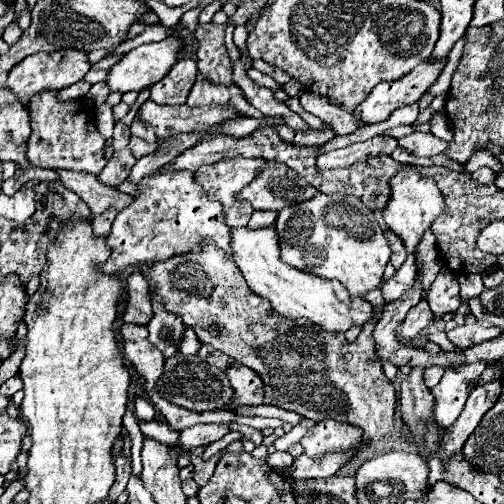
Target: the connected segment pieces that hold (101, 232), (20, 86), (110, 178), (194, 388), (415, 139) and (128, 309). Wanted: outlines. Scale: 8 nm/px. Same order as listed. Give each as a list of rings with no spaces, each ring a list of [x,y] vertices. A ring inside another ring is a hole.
[[[109,208],[104,214],[94,216],[92,229],[95,236],[100,237],[110,233],[112,223],[117,213],[115,208]]]
[[[58,50],[58,52],[36,52],[20,60],[8,74],[8,86],[16,94],[16,98],[28,106],[30,98],[34,94],[42,94],[46,90],[60,90],[64,86],[70,86],[84,78],[84,74],[90,70],[90,62],[86,60],[86,54],[80,50]]]
[[[130,148],[114,152],[114,158],[104,166],[104,170],[98,174],[100,182],[104,182],[106,186],[118,186],[120,182],[126,180],[126,174],[130,172],[130,168],[134,166],[136,158],[132,156]]]
[[[176,352],[172,358],[166,358],[164,362],[164,372],[156,382],[156,388],[160,394],[170,400],[176,406],[194,410],[194,412],[206,412],[206,410],[224,410],[232,398],[232,388],[226,378],[226,374],[198,356],[186,356]]]
[[[412,132],[410,136],[404,136],[398,140],[398,144],[408,150],[414,156],[436,156],[444,154],[448,144],[434,134],[424,134],[424,132]]]
[[[132,272],[126,278],[126,306],[124,306],[124,322],[146,326],[152,320],[150,292],[146,290],[146,280],[140,272]]]

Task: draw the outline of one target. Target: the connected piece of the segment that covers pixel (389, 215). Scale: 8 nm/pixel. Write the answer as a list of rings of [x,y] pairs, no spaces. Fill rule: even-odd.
[[[416,168],[400,170],[390,180],[390,186],[392,186],[392,198],[390,198],[390,204],[384,210],[384,220],[390,228],[390,232],[394,232],[396,236],[402,238],[402,242],[406,246],[406,252],[414,254],[422,236],[424,236],[424,232],[430,230],[434,220],[446,210],[444,208],[444,198],[440,194],[436,182],[432,178],[420,176],[420,172]]]

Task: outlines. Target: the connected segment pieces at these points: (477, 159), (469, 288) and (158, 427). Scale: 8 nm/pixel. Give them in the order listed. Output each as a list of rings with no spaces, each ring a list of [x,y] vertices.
[[[484,150],[483,152],[475,152],[464,166],[464,171],[471,174],[481,167],[489,167],[497,174],[502,172],[503,164],[499,162],[491,152]]]
[[[462,274],[458,278],[460,282],[460,296],[462,296],[462,304],[468,304],[470,298],[476,298],[482,294],[484,290],[484,282],[480,274]]]
[[[156,420],[141,421],[139,423],[140,430],[144,436],[153,438],[161,443],[174,446],[178,444],[180,432],[171,429],[168,424]]]

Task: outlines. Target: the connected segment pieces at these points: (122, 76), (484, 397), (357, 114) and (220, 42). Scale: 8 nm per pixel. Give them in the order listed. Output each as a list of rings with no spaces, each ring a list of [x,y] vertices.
[[[172,36],[162,42],[150,42],[130,50],[108,72],[106,84],[110,92],[140,92],[142,88],[156,84],[178,60],[178,50],[180,40]]]
[[[500,380],[480,384],[470,392],[462,414],[458,416],[458,420],[450,426],[450,430],[446,434],[446,440],[440,450],[442,458],[452,456],[454,452],[458,452],[464,446],[466,438],[474,432],[474,428],[478,426],[482,416],[494,406],[498,396],[500,396]]]
[[[426,60],[418,64],[412,72],[408,72],[404,78],[396,82],[378,84],[370,92],[370,96],[362,104],[358,104],[358,108],[354,110],[354,118],[362,124],[374,124],[374,122],[386,120],[392,114],[392,110],[400,108],[402,104],[406,106],[406,104],[418,102],[420,96],[438,78],[442,68],[444,68],[442,62],[430,64]]]
[[[208,22],[204,26],[198,26],[196,42],[196,58],[198,58],[198,70],[202,76],[206,76],[210,82],[216,84],[228,84],[234,86],[232,80],[232,60],[228,56],[228,50],[224,46],[224,30],[228,24],[218,26],[214,22]]]

